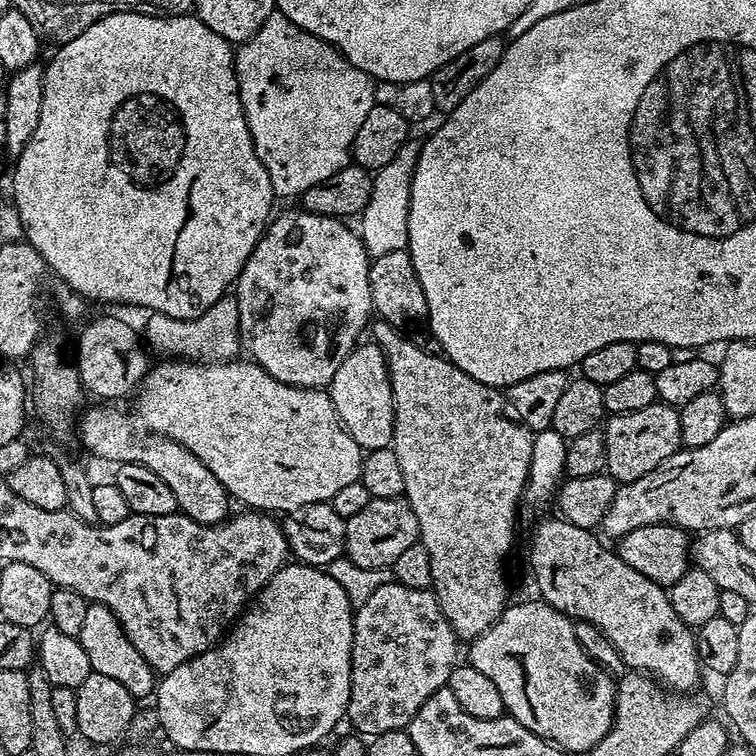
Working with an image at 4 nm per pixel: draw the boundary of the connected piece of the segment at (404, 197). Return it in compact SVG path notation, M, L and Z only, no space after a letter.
M409 138L404 145L386 162L386 166L375 169L370 190L370 202L358 217L360 241L369 257L394 254L394 250L405 250L408 246L408 215L410 214L410 186L414 170L418 166L421 141Z

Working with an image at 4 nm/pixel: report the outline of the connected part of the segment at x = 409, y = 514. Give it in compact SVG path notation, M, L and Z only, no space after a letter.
M373 498L358 514L344 522L344 529L344 556L362 567L391 569L394 561L420 539L418 518L414 518L414 510L403 498Z

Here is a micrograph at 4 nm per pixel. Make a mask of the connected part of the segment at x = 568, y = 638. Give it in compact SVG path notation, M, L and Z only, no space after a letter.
M539 598L524 600L521 604L509 603L504 613L486 629L482 636L476 637L467 645L467 663L474 670L486 674L502 694L504 711L513 716L526 730L538 734L543 740L557 744L565 753L591 753L592 747L610 730L612 715L616 712L616 685L613 673L598 666L578 646L574 634L574 623L562 615L554 606L545 604Z

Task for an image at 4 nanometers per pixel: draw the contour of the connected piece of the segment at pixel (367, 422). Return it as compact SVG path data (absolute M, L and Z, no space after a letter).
M374 342L357 343L349 356L338 366L326 389L334 402L334 410L341 424L358 442L361 450L387 448L392 443L394 430L394 402L384 351Z

